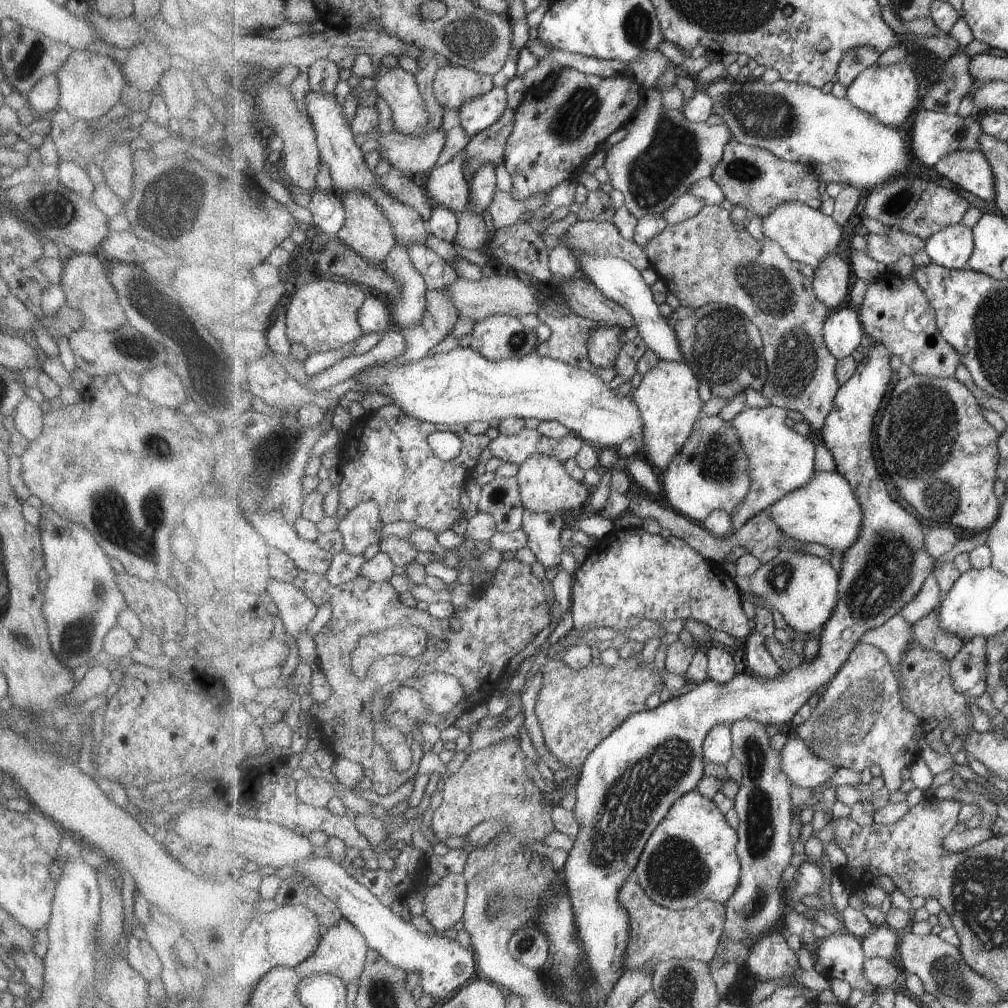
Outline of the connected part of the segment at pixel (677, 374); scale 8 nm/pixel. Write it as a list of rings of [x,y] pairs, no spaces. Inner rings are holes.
[[[660,359],[655,368],[648,370],[632,394],[638,403],[643,418],[643,457],[659,473],[671,466],[674,458],[682,453],[683,444],[694,434],[695,422],[703,416],[704,402],[699,396],[699,385],[695,369],[685,361]]]

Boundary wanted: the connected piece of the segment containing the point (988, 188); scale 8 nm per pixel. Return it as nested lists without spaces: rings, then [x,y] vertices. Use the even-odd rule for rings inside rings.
[[[961,150],[949,154],[939,160],[933,169],[981,200],[994,202],[997,196],[993,164],[980,150],[973,150],[973,152]]]

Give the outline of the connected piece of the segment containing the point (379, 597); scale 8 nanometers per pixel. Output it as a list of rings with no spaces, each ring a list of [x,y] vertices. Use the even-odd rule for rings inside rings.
[[[519,558],[513,560],[504,560],[499,566],[499,571],[493,576],[493,586],[482,588],[480,592],[475,593],[471,598],[470,605],[465,610],[459,610],[451,619],[433,618],[429,612],[421,611],[419,608],[409,608],[401,604],[401,598],[397,590],[386,581],[385,583],[371,582],[363,576],[357,576],[355,580],[342,586],[334,586],[330,579],[323,574],[311,574],[310,572],[301,571],[293,582],[297,588],[303,591],[316,607],[329,603],[332,615],[328,623],[314,636],[317,645],[317,657],[320,666],[327,676],[327,681],[332,687],[332,696],[325,703],[314,703],[309,710],[310,723],[309,728],[314,732],[313,737],[321,740],[323,749],[330,755],[335,757],[344,757],[348,760],[360,763],[365,769],[365,775],[369,777],[373,786],[373,795],[389,794],[404,784],[403,774],[399,770],[395,770],[395,766],[391,764],[391,756],[387,748],[383,748],[380,744],[376,744],[373,740],[373,696],[384,694],[388,703],[383,711],[384,720],[391,726],[397,726],[405,736],[407,736],[410,744],[413,742],[413,732],[419,730],[419,726],[429,723],[430,714],[427,711],[427,705],[423,702],[422,695],[412,687],[403,685],[398,689],[390,689],[390,684],[395,681],[407,682],[411,678],[422,677],[431,673],[444,673],[455,676],[461,680],[463,688],[465,688],[465,698],[453,708],[453,712],[449,714],[441,714],[439,716],[439,730],[445,730],[454,726],[455,720],[461,714],[471,710],[471,706],[477,707],[477,704],[485,704],[500,690],[501,682],[506,676],[509,660],[517,654],[521,654],[543,628],[551,624],[551,608],[545,596],[545,586],[543,582],[535,576],[535,572],[531,570],[531,565],[523,563]],[[398,625],[416,625],[423,628],[431,638],[431,644],[435,644],[434,648],[427,648],[426,652],[419,657],[407,657],[400,655],[391,655],[386,661],[377,662],[371,666],[367,678],[361,680],[357,678],[353,670],[353,652],[359,646],[359,640],[371,632],[380,632],[385,628],[395,627]],[[445,641],[449,647],[443,651],[437,649],[439,642]]]

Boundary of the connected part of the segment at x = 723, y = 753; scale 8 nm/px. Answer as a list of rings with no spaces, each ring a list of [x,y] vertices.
[[[719,724],[707,736],[704,746],[704,759],[715,765],[726,765],[734,758],[734,741],[732,738],[732,726]]]

